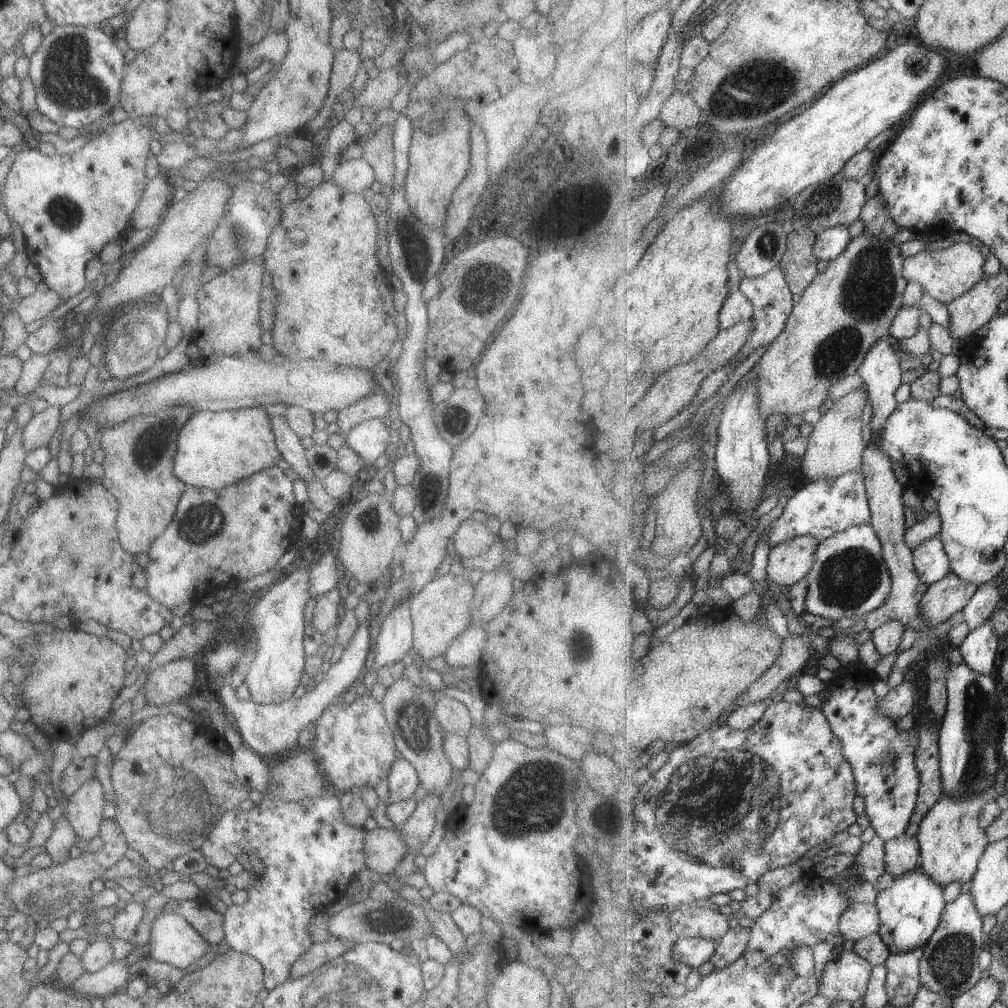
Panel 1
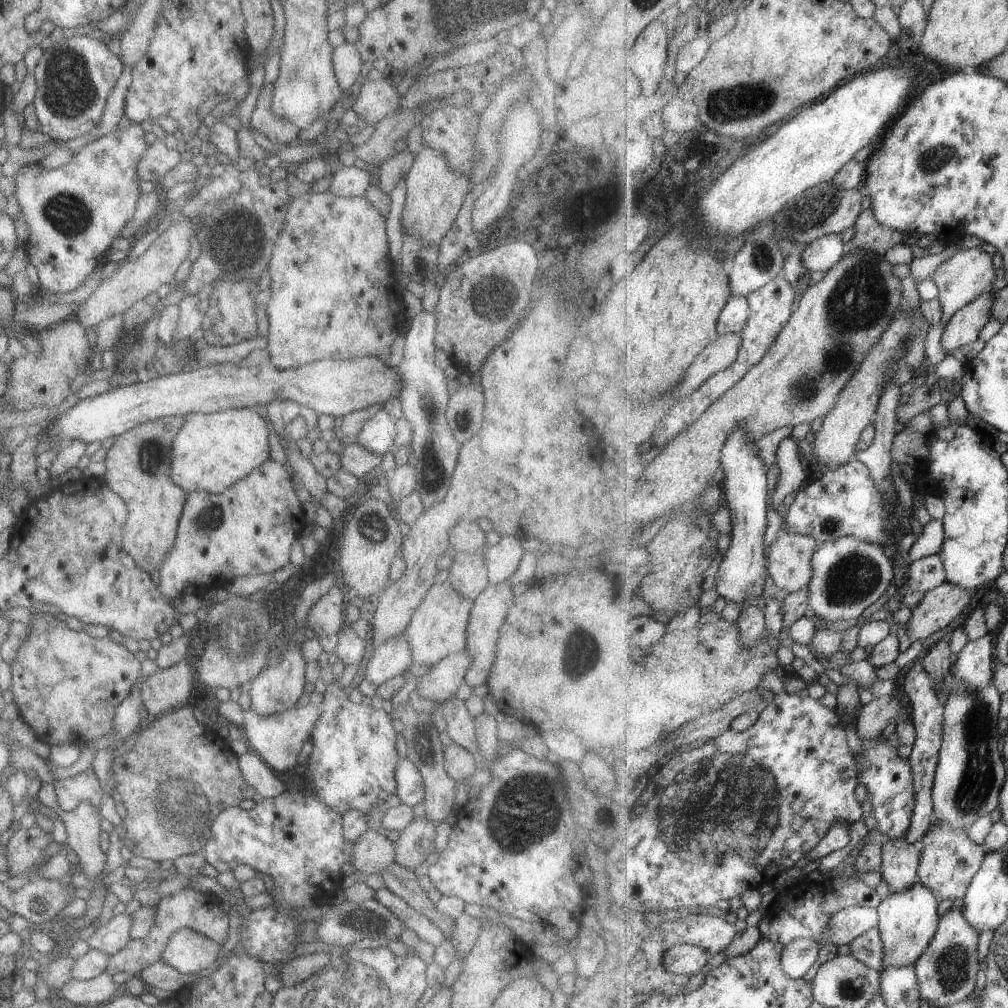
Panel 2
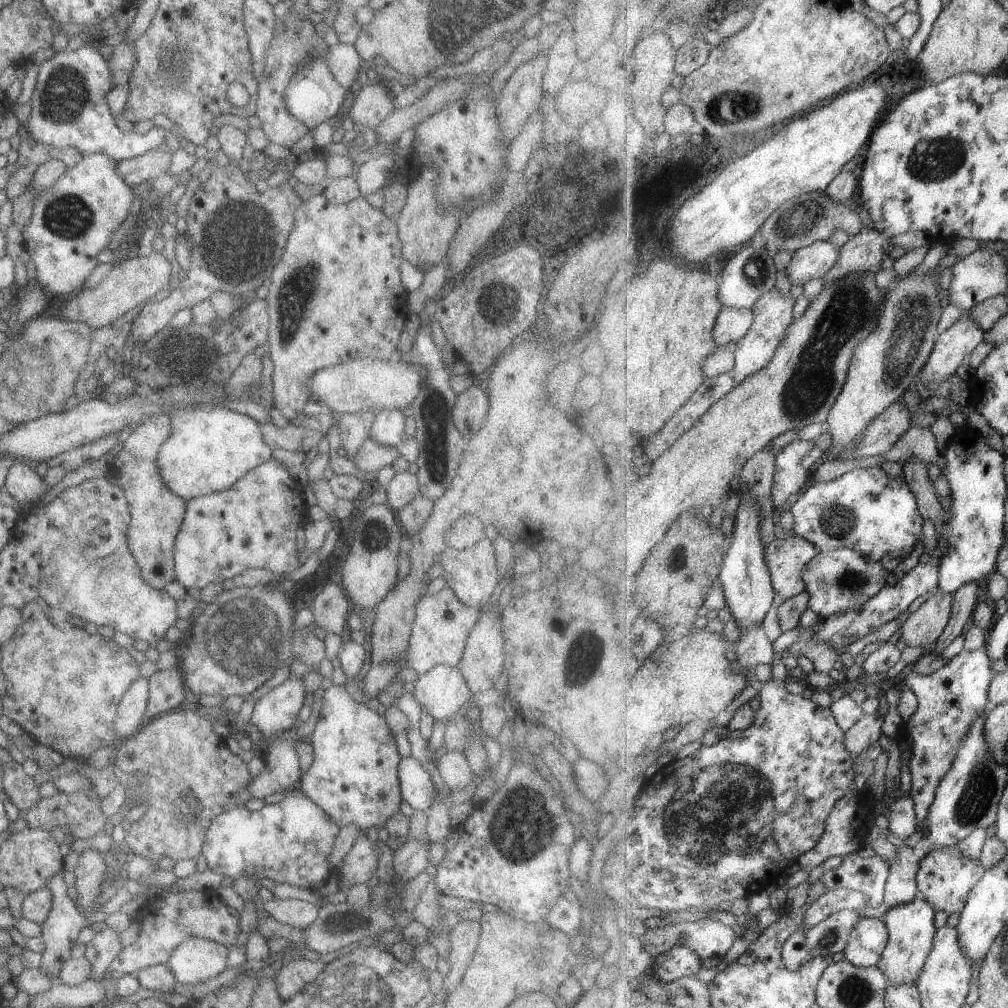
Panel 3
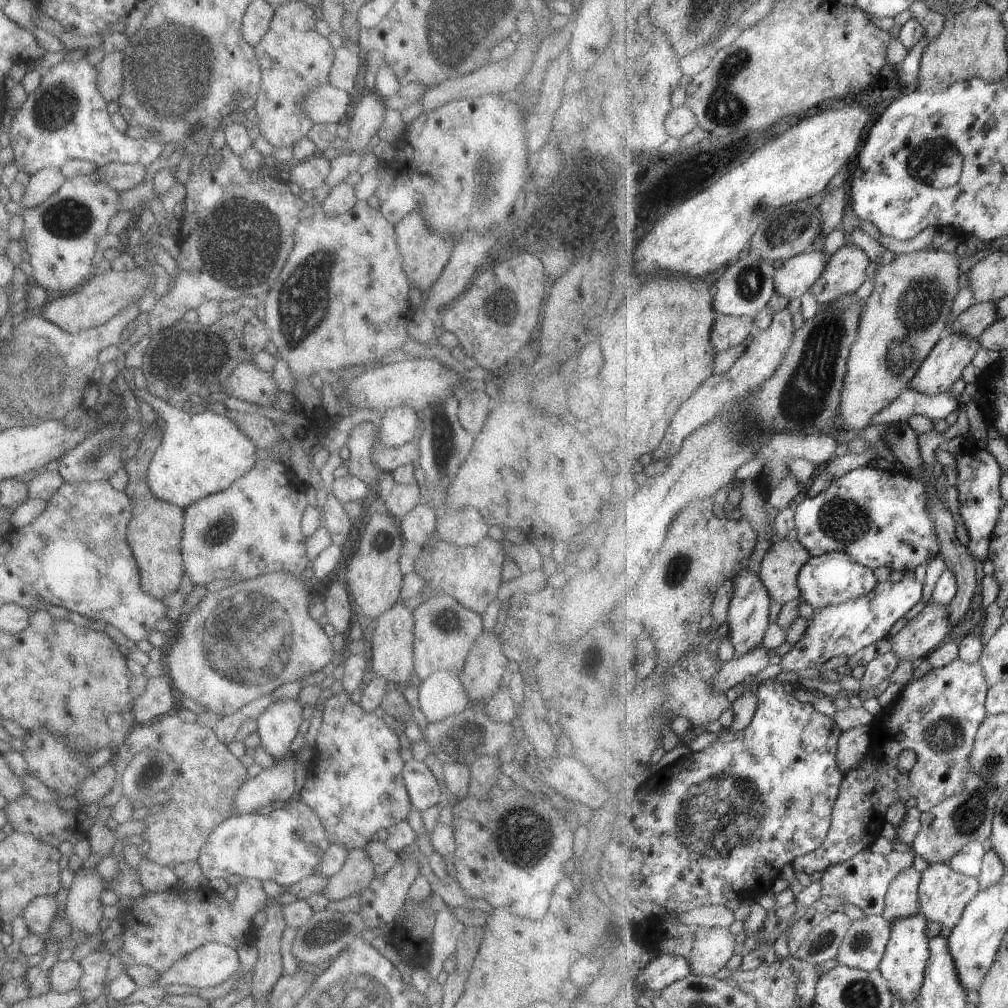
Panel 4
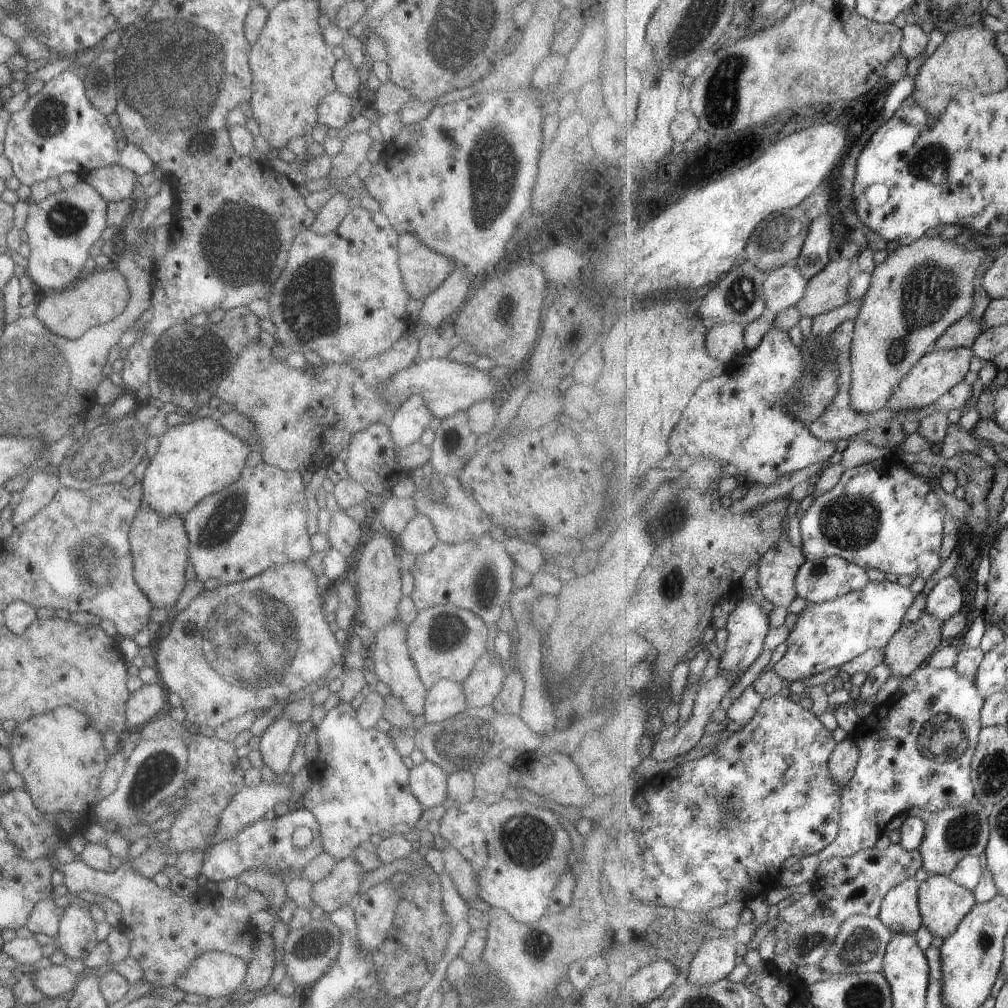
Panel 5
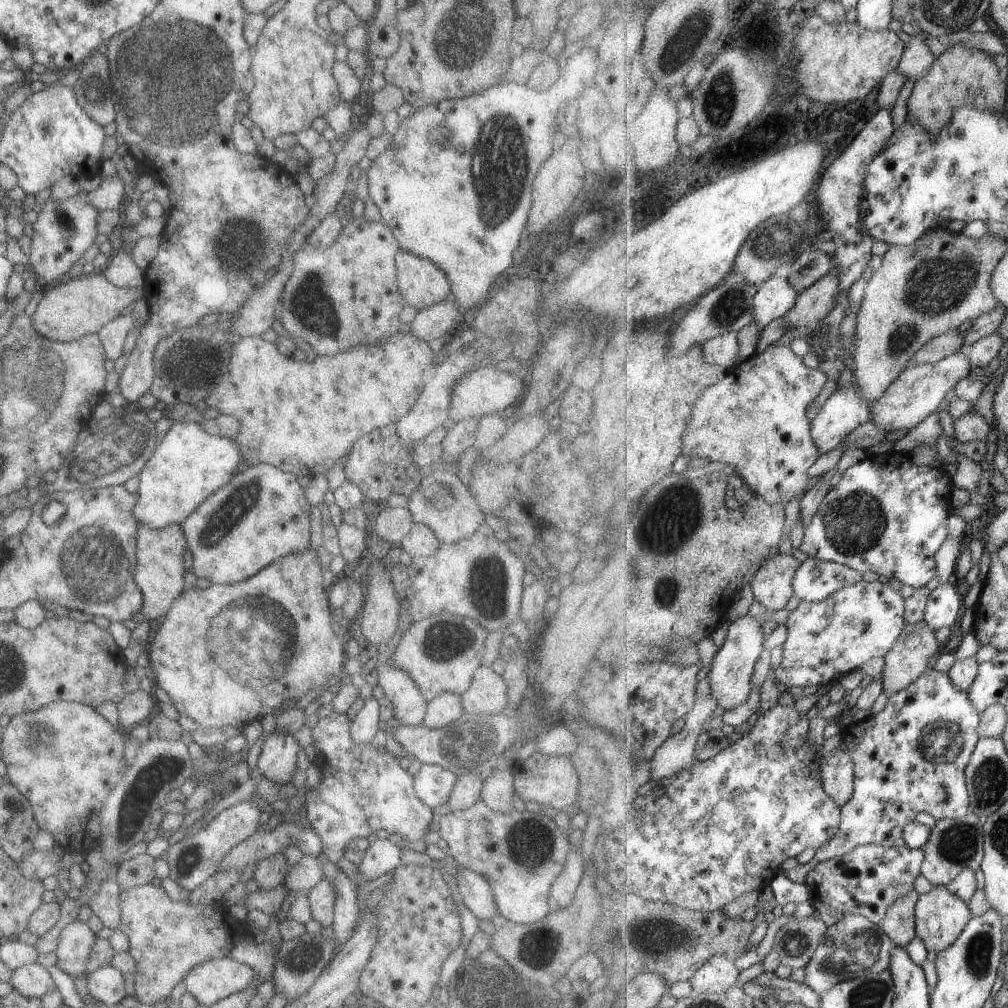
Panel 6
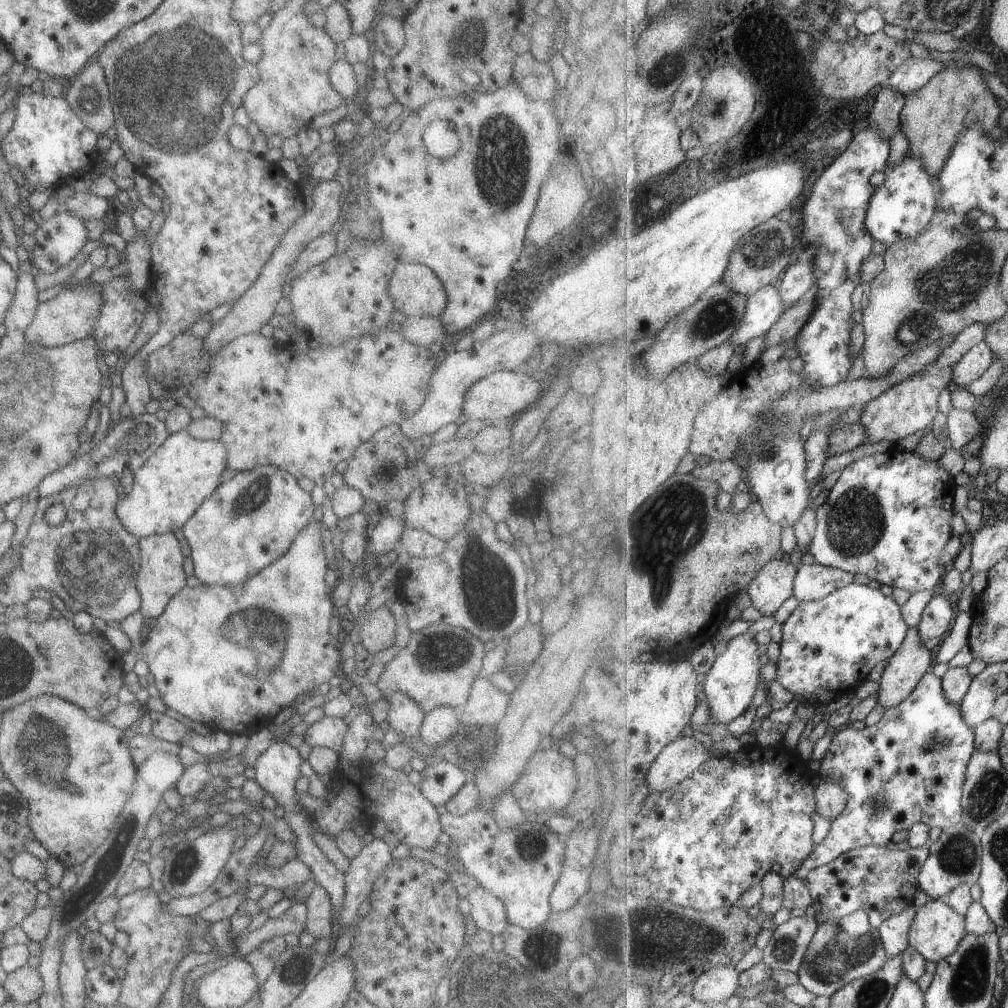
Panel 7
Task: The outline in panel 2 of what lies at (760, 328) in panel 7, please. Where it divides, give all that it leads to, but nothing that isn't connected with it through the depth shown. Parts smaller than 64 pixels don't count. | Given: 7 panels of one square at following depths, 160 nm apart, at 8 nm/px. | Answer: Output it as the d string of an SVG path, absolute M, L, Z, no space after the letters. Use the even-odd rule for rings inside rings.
M827 234L812 244L806 246L802 252L805 266L811 272L830 272L843 258L848 244L843 243L839 234Z

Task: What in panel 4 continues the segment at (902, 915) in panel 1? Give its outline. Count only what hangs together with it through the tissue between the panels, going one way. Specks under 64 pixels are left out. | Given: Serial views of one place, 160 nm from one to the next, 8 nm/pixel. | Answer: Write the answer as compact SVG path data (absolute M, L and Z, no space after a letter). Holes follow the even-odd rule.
M919 912L909 918L897 918L892 923L892 936L883 956L880 970L895 998L901 1002L914 1002L919 996L930 965L930 942L927 937L927 916Z

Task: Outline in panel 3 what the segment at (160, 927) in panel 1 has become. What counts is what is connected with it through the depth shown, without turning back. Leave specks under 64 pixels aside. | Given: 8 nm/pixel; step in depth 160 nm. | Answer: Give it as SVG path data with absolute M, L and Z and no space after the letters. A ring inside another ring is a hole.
M187 937L175 946L165 964L175 983L203 983L227 968L228 949L207 939Z

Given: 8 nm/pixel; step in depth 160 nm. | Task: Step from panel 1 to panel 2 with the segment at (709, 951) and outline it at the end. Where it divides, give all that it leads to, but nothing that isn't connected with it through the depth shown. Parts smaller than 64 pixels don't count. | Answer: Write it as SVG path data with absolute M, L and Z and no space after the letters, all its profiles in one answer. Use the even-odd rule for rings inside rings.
M693 944L669 946L668 952L665 954L665 968L672 974L685 974L690 977L699 974L710 958L709 952L701 946Z

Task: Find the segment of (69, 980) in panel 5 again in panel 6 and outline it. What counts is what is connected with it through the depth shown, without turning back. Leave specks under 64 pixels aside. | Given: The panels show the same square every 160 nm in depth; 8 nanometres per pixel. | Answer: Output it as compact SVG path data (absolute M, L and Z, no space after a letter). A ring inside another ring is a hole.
M29 963L12 970L8 983L13 991L24 997L41 998L45 993L55 989L52 978L44 966Z

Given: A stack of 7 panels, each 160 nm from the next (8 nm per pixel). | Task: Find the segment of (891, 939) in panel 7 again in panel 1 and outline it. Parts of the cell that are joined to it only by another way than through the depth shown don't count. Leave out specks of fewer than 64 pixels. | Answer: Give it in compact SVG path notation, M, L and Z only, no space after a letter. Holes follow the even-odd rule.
M906 833L885 844L886 872L894 878L905 876L921 868L921 850L917 837L911 838Z

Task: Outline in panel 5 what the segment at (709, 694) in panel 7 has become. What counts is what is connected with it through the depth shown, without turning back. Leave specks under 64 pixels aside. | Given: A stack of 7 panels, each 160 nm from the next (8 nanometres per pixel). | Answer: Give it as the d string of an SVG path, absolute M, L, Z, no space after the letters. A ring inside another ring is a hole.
M757 593L755 596L740 598L737 608L731 613L729 617L726 630L727 643L725 649L718 652L719 657L719 672L727 673L729 676L738 681L739 676L749 670L755 660L761 656L761 652L766 648L766 638L770 633L772 626L770 625L770 615L763 612L763 608L759 605L758 600L760 595Z

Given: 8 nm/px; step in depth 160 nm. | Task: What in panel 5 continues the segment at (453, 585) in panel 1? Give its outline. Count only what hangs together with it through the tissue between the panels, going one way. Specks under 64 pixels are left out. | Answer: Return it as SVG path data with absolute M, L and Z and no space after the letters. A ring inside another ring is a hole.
M445 604L421 610L406 628L405 644L421 684L429 688L439 678L462 684L475 660L485 652L485 640L487 628L475 614Z

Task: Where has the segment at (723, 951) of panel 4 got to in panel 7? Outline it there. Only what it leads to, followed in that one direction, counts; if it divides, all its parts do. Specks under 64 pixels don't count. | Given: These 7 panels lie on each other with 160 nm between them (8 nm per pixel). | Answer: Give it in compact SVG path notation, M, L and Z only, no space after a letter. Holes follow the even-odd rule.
M725 964L716 965L713 970L707 970L697 980L697 990L701 996L695 994L695 998L703 1002L723 1003L729 1000L731 996L737 995L740 986L741 974L734 967L725 966Z

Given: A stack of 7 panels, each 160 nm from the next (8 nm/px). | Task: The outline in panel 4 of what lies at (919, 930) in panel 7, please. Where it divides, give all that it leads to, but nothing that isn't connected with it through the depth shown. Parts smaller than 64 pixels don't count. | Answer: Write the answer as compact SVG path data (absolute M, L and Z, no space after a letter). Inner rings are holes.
M929 864L922 872L918 889L920 912L931 922L936 922L942 928L949 928L952 932L962 921L963 912L982 890L978 877L961 874L953 870L949 864Z

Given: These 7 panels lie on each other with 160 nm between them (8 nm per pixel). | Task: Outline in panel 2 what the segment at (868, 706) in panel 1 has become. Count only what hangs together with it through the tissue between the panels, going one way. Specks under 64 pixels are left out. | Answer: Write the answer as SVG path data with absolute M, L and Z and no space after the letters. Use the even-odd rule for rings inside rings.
M863 738L863 750L856 754L856 759L861 760L863 770L860 782L868 790L872 803L872 814L878 822L877 830L889 839L905 839L911 827L911 820L916 806L916 791L914 771L908 758L901 758L897 748L892 747L889 738Z

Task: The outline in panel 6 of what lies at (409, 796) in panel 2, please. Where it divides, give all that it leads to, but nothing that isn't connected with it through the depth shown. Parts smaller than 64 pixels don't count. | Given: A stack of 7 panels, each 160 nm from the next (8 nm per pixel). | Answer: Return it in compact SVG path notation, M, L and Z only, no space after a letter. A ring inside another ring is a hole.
M422 764L412 776L412 787L415 796L432 809L444 804L457 777L458 773L453 773L450 769Z

